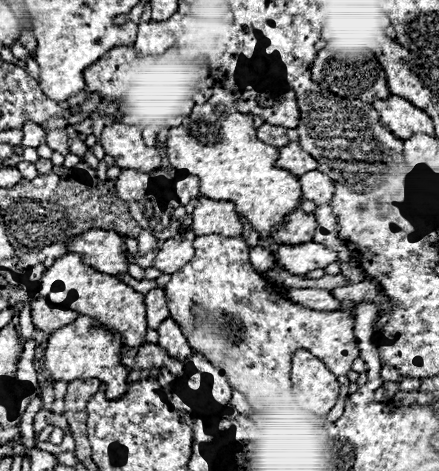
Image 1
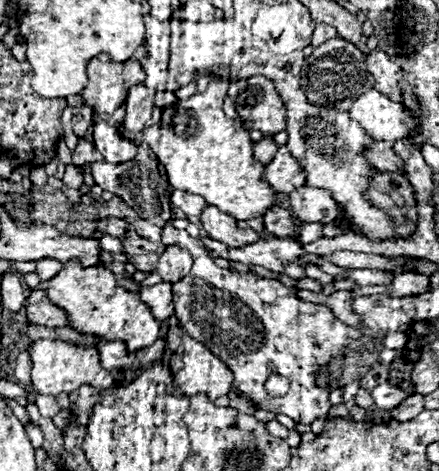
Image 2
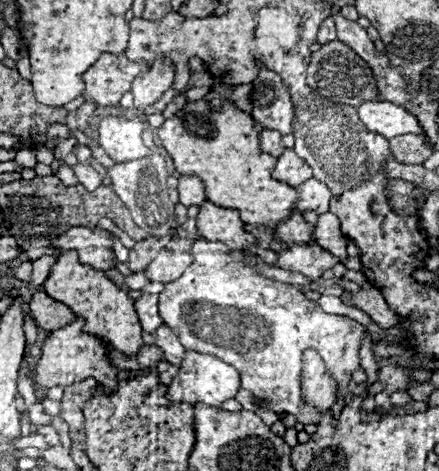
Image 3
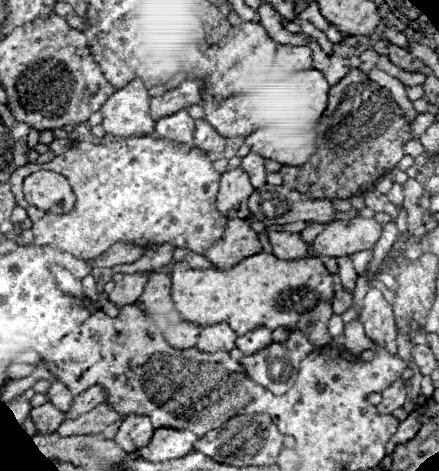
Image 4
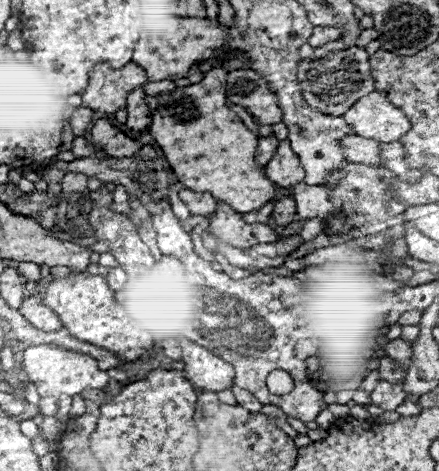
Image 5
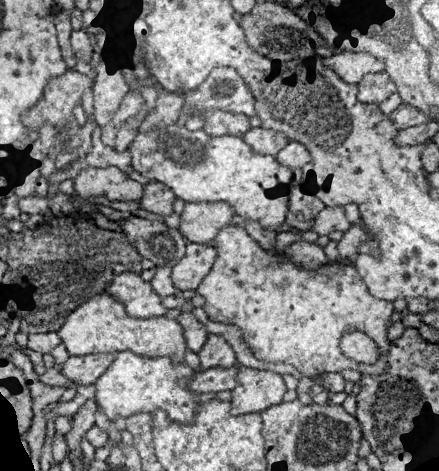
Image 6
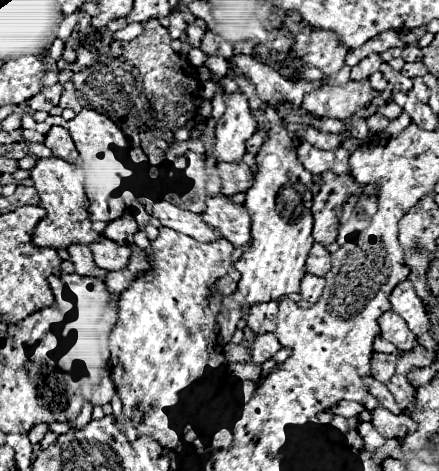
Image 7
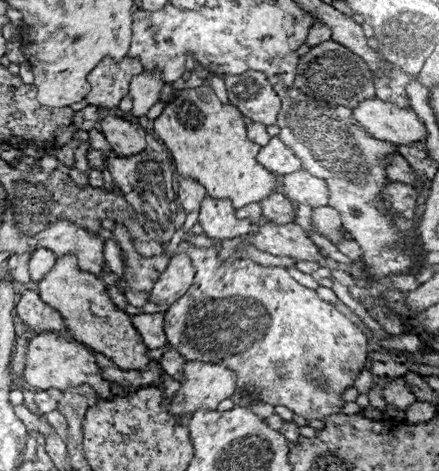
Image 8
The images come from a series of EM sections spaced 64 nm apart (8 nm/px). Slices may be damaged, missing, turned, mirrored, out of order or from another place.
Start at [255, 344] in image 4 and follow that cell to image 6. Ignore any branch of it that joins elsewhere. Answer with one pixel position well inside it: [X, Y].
[220, 122]

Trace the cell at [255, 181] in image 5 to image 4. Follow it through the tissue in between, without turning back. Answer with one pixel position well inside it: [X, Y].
[263, 290]

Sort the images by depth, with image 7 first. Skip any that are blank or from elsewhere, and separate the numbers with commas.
7, 6, 4, 1, 3, 8, 2, 5

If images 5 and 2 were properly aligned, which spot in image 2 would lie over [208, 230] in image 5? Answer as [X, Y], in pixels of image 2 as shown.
[204, 230]

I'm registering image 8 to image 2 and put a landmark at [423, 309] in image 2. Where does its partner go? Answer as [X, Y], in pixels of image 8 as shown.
[409, 308]

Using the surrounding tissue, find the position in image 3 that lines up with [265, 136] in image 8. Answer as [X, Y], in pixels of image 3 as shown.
[279, 147]

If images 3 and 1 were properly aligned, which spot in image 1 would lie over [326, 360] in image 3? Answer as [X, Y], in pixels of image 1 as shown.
[319, 358]

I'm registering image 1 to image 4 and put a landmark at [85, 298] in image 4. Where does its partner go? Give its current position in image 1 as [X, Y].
[362, 274]

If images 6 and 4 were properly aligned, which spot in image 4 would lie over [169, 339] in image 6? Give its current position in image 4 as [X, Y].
[224, 120]

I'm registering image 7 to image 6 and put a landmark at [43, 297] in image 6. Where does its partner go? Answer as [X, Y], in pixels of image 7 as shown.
[110, 86]

